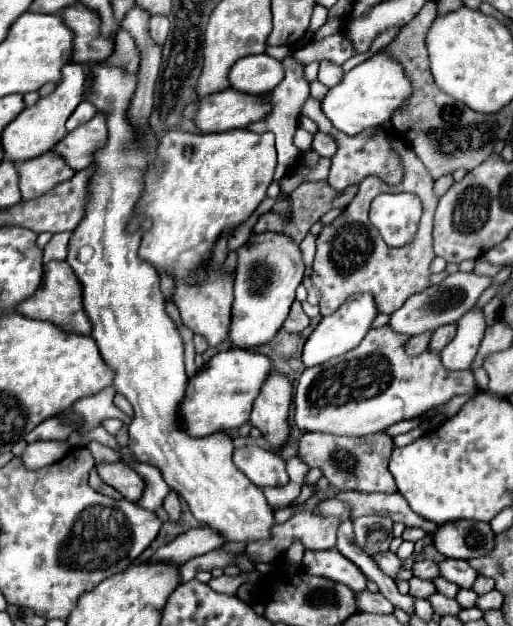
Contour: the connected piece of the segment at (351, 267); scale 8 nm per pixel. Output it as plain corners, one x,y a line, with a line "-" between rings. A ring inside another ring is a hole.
391,139
391,145
401,155
401,159
405,163
403,183
399,187
389,187
379,177
367,177
359,185
355,199
347,205
343,215
339,215
333,223
325,225
323,231
319,233
317,255
315,255
311,279
313,279
313,287
321,293
321,299
319,299
321,315
335,313
345,303
347,297
351,297
355,293
365,293
365,291
373,293
379,313
391,315
405,303
405,299
409,299
415,293
425,291
425,287
431,285
429,283
431,261
435,259
433,247
431,247
431,229
433,229
433,215
435,215
435,209
439,203
437,195
433,193
433,177
429,175
429,171
425,171
425,165
417,159
417,155
413,155
413,151
407,145
403,145
401,141
395,141
395,139
-
389,191
417,193
425,207
421,223
419,223
417,241
413,241
405,247
399,247
399,249
385,245
379,231
369,223
369,217
367,217
371,201
379,193
389,193

